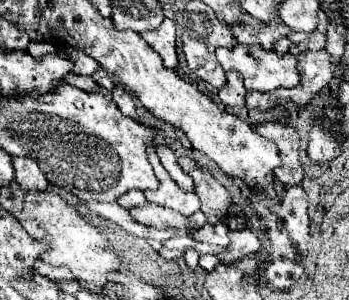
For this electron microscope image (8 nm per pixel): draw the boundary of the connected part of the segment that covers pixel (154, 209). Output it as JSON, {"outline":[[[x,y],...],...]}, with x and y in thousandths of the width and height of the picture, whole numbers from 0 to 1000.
{"outline":[[[415,673],[410,687],[387,687],[370,700],[375,727],[421,760],[501,760],[501,767],[536,767],[536,727],[490,693],[467,693],[433,673]]]}

